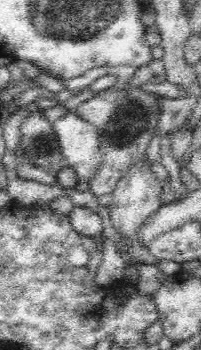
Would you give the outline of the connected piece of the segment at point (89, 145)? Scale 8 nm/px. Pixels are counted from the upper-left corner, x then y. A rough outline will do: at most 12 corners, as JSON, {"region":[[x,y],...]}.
{"region":[[74,110],[52,125],[73,185],[103,167],[99,131]]}

